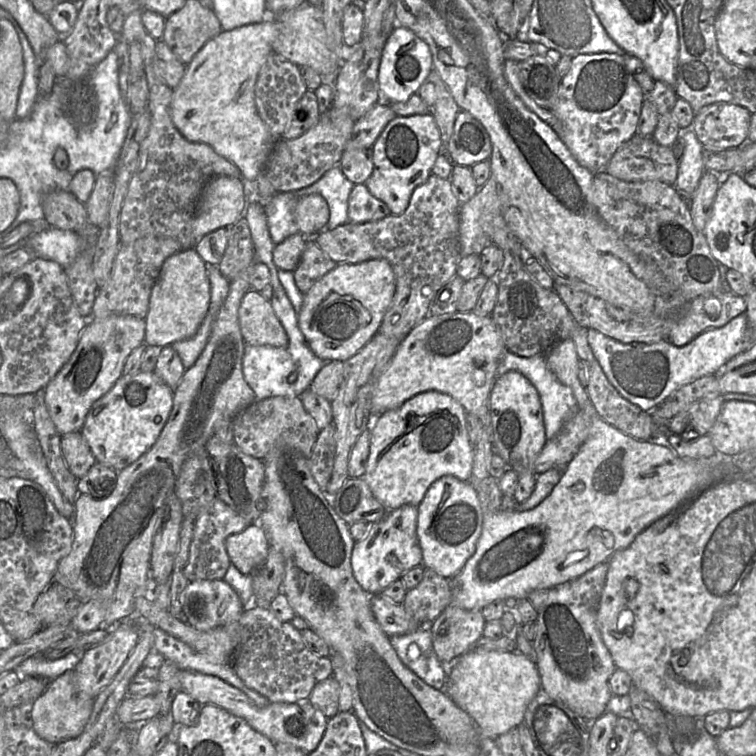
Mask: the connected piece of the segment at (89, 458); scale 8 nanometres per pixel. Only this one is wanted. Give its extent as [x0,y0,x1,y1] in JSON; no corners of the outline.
[60,431,96,479]

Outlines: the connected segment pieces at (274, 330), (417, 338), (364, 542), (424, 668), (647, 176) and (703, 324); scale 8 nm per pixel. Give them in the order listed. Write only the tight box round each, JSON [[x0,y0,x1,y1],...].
[[238,289,287,348],[370,311,506,424],[351,505,422,595],[389,626,447,690],[601,134,678,185],[668,291,745,347]]

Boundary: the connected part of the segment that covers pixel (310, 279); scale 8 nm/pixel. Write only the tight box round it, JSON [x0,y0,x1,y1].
[293,238,337,294]

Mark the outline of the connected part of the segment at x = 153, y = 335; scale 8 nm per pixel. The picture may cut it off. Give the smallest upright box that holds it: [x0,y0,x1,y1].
[145,249,210,347]

